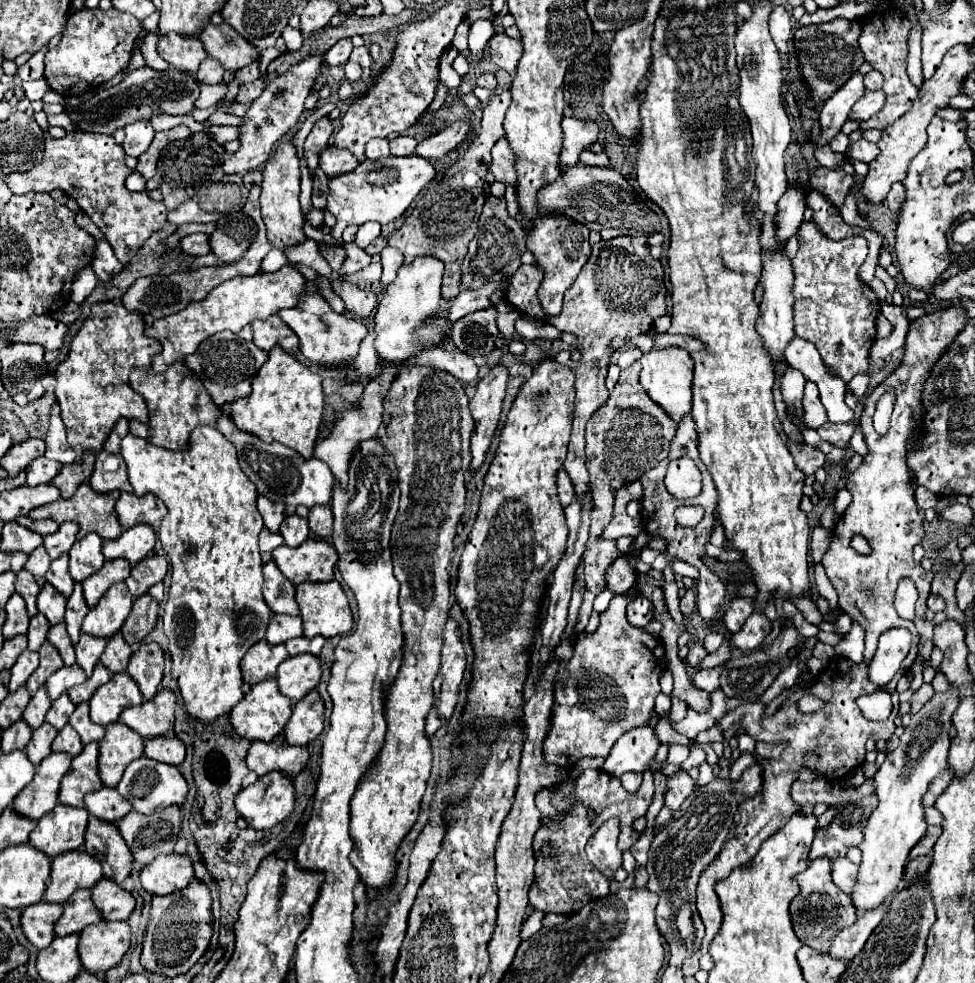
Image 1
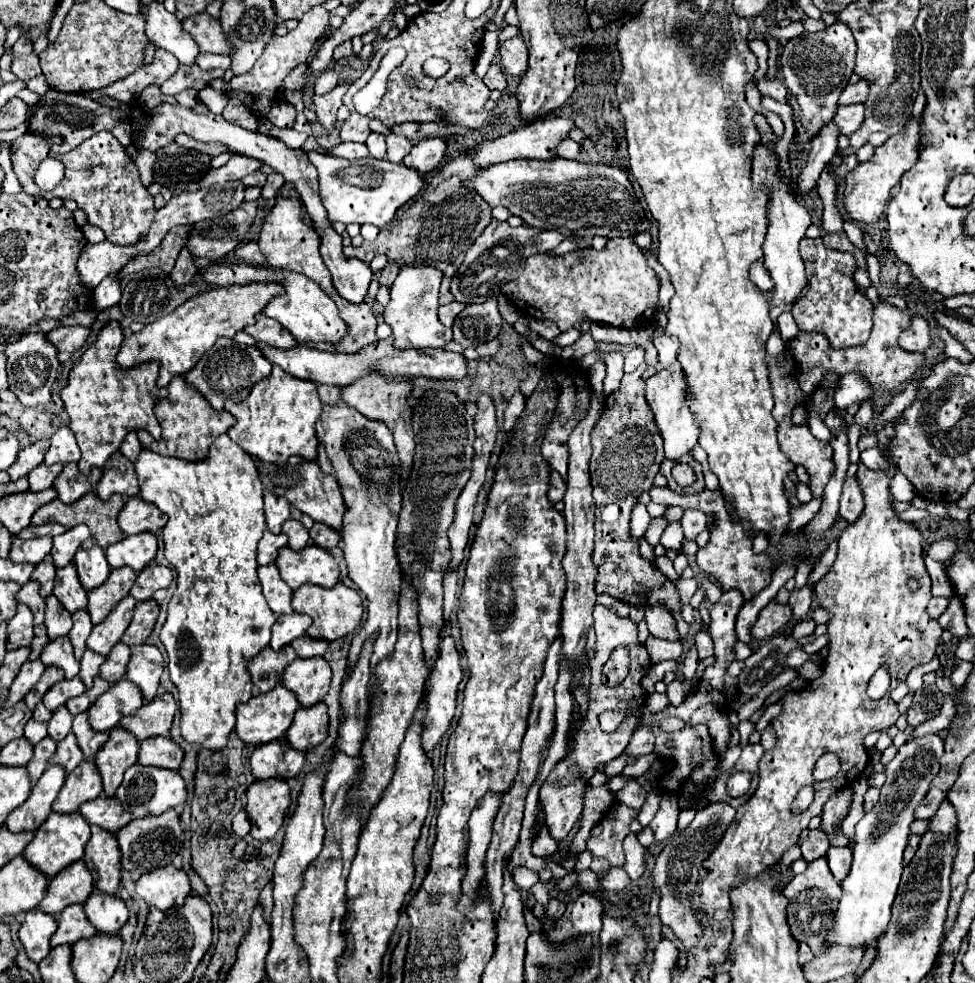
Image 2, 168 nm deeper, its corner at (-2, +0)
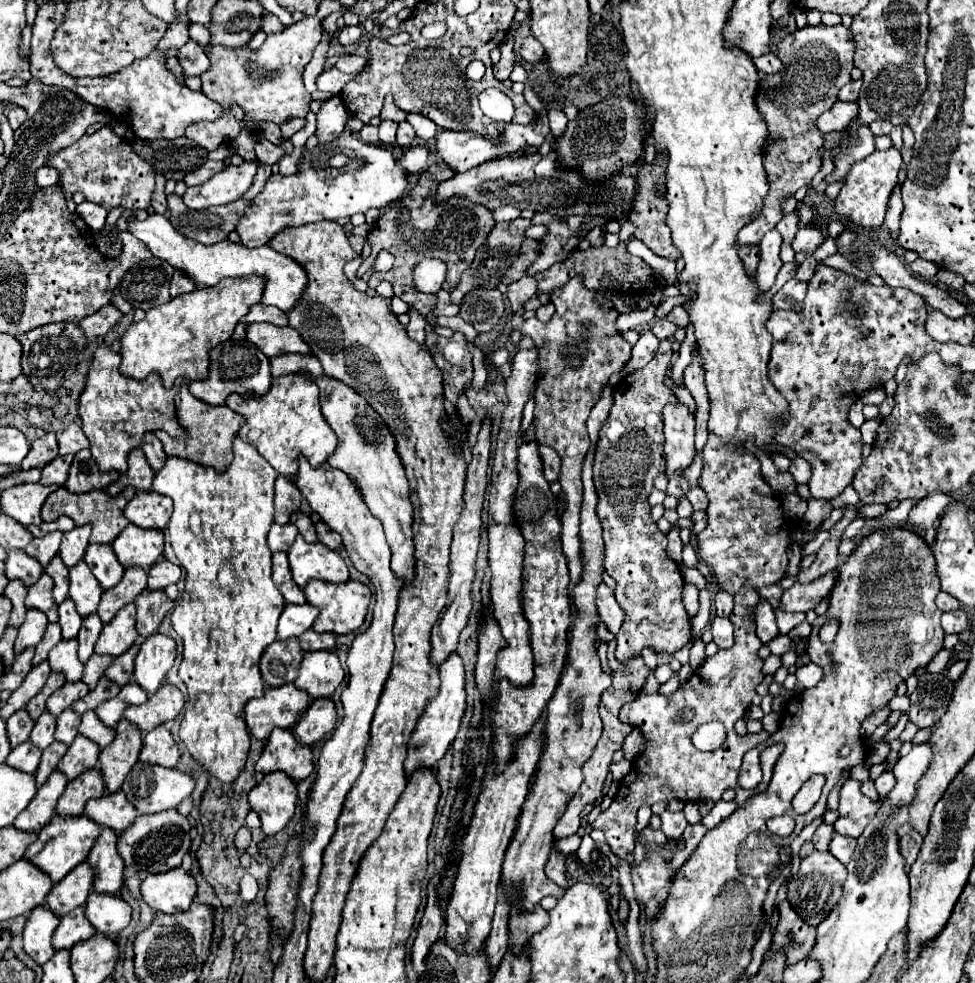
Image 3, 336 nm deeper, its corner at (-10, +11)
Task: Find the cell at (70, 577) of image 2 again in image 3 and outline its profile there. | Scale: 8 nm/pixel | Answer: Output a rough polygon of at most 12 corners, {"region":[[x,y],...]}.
{"region":[[86,562],[70,568],[70,594],[82,618],[96,612],[102,592]]}

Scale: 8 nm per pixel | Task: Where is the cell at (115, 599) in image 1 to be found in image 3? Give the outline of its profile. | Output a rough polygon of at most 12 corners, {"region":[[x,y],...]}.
{"region":[[134,604],[102,628],[94,650],[120,656],[138,640]]}

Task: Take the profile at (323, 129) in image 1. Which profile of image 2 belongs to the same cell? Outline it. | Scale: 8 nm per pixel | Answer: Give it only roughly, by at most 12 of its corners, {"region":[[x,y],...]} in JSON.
{"region":[[343,80],[326,95],[314,95],[314,111],[324,129],[334,129],[342,95],[352,82]]}

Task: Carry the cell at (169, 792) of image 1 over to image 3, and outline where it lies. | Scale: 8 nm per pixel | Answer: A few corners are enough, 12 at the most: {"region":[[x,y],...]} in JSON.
{"region":[[136,762],[122,792],[140,814],[176,808],[194,780]]}

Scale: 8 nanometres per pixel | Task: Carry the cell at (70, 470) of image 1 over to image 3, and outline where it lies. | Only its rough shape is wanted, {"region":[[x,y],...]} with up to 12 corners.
{"region":[[90,450],[72,460],[64,486],[74,494],[102,490],[118,472],[100,472]]}

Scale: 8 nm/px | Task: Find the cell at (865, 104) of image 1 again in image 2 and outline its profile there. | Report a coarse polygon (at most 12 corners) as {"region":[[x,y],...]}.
{"region":[[840,105],[834,123],[840,135],[862,127],[864,105]]}

